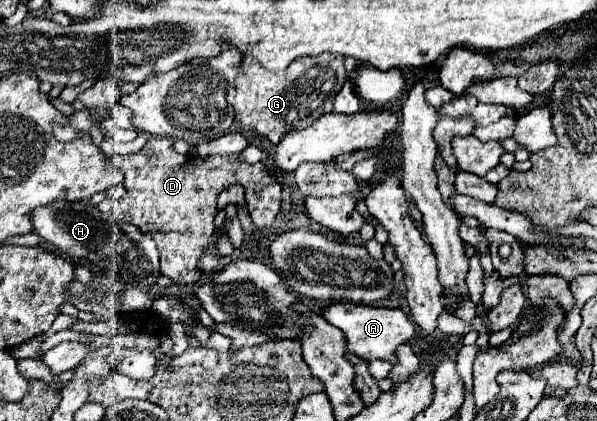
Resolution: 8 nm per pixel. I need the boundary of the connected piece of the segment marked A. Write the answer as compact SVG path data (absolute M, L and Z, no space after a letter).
M333 303L325 307L321 315L325 317L325 321L331 321L331 325L343 331L347 351L357 355L363 361L387 359L395 363L395 349L401 343L407 343L415 333L415 325L407 319L407 315L401 309L371 307L371 305L359 305L359 303Z

